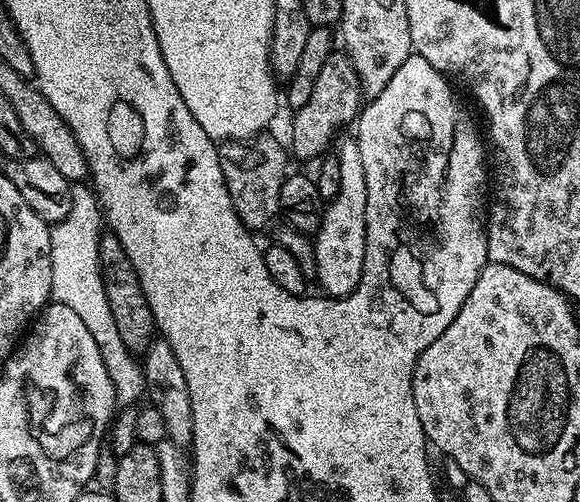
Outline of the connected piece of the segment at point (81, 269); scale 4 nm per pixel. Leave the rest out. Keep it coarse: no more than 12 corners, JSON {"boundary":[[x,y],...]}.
{"boundary":[[86,185],[51,226],[52,299],[89,337],[120,407],[144,397],[102,283],[105,219]]}

